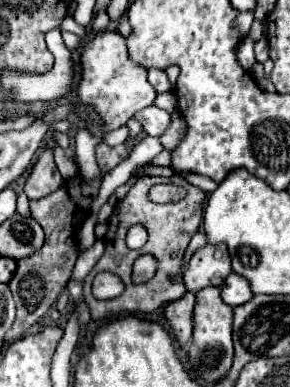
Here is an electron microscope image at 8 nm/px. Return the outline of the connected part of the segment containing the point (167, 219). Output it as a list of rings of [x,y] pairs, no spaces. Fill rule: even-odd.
[[[173,175],[171,179],[165,179],[165,177],[143,177],[137,185],[133,185],[133,189],[127,193],[127,197],[123,201],[117,203],[113,215],[109,217],[109,231],[103,237],[103,243],[105,243],[103,257],[97,261],[97,265],[91,269],[91,273],[83,281],[83,295],[85,295],[85,301],[89,305],[91,317],[95,321],[97,319],[107,319],[107,317],[117,317],[117,315],[123,315],[123,313],[153,313],[153,311],[165,307],[167,303],[171,303],[171,301],[175,301],[175,299],[185,295],[187,289],[183,287],[183,281],[181,281],[183,257],[185,257],[185,249],[187,249],[191,237],[195,235],[195,231],[201,225],[205,201],[207,201],[207,193],[201,191],[199,187],[189,185],[181,175]],[[163,181],[169,181],[173,185],[183,187],[187,191],[187,195],[181,201],[177,201],[177,203],[165,203],[165,205],[153,203],[149,199],[149,189],[153,185],[157,185],[157,183],[163,183]],[[135,223],[143,223],[145,225],[145,229],[149,233],[149,239],[147,239],[147,243],[141,249],[131,251],[125,245],[125,235],[127,235],[129,227],[135,225]],[[141,253],[155,255],[155,259],[159,263],[159,269],[157,269],[157,275],[151,281],[147,281],[143,285],[135,285],[131,281],[131,267],[133,267],[133,261]],[[101,271],[109,271],[109,273],[119,275],[119,279],[125,283],[123,295],[119,295],[115,299],[109,299],[109,301],[97,301],[91,295],[91,281]]]

